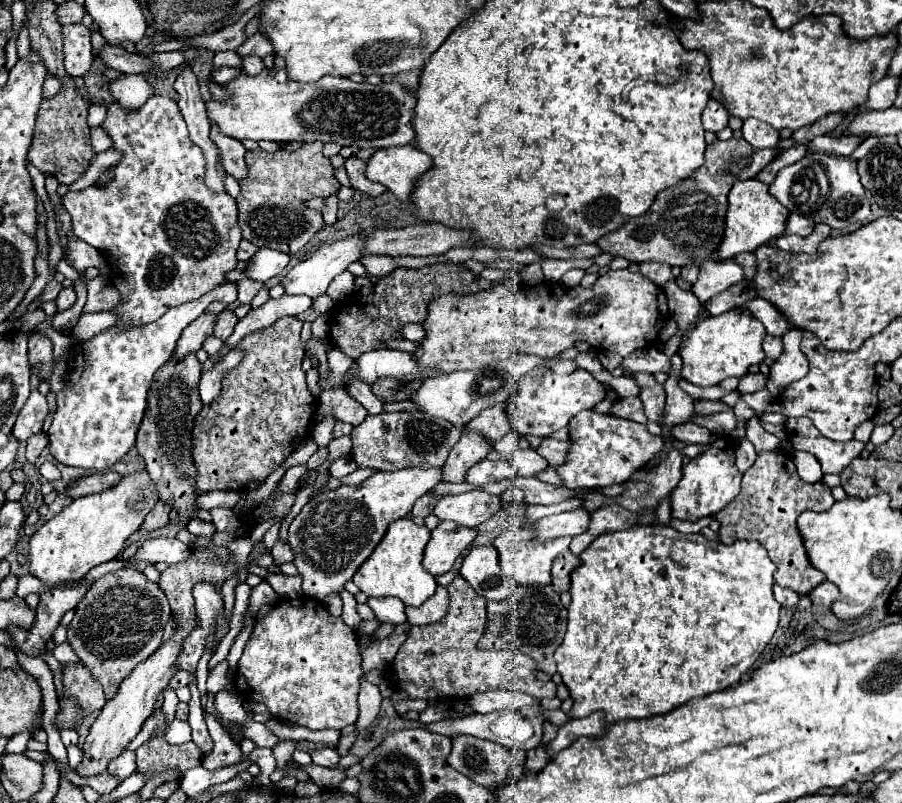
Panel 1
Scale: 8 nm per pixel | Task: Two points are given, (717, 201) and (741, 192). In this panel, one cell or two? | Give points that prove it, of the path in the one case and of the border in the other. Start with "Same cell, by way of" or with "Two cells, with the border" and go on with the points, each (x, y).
Two cells, with the border (714, 259), (716, 249), (720, 247), (722, 237), (724, 236), (729, 190), (738, 180), (755, 179)

